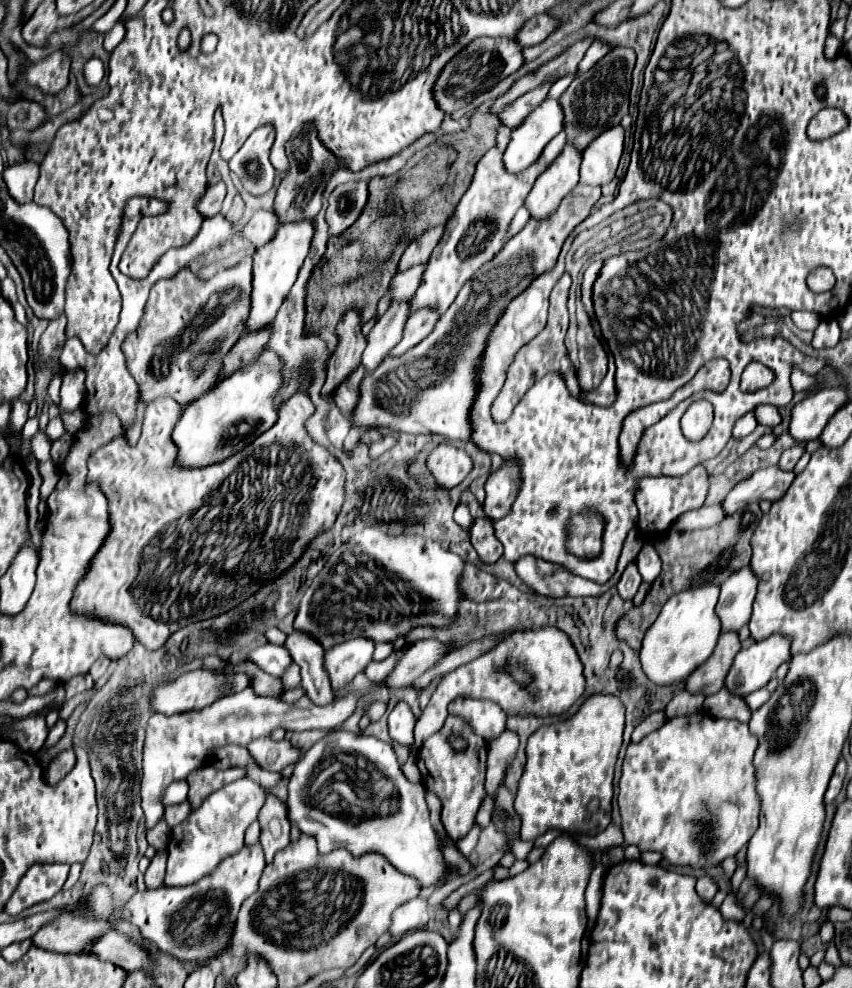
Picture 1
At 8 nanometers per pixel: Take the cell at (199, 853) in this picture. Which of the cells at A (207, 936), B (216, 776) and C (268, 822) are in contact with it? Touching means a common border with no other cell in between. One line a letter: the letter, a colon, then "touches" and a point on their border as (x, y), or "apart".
A: touches (206, 875)
B: touches (218, 789)
C: touches (261, 805)

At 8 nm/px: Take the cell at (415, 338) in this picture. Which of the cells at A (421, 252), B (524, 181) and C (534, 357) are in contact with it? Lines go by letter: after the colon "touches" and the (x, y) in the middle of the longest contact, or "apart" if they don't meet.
A: apart
B: touches (425, 308)
C: apart

